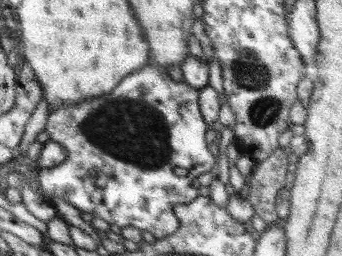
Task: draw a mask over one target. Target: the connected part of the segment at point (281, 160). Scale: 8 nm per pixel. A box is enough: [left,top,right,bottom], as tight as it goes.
[247,147,293,226]

